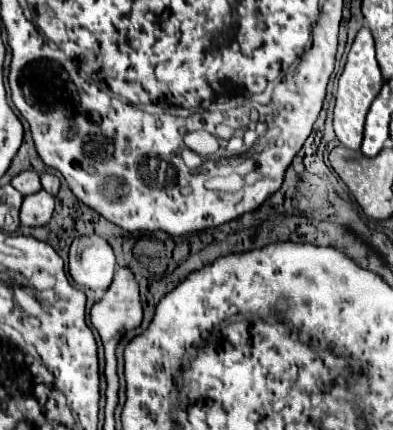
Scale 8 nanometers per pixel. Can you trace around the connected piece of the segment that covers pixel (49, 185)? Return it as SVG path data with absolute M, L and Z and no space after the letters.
M42 174L42 188L44 188L48 194L56 196L56 194L58 194L58 188L60 188L60 180L58 180L56 176L52 176L52 174Z

